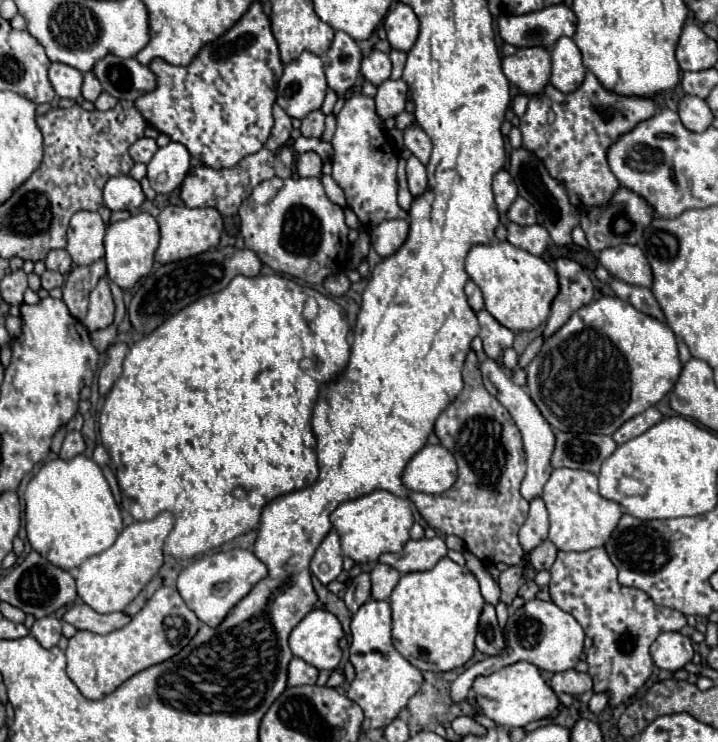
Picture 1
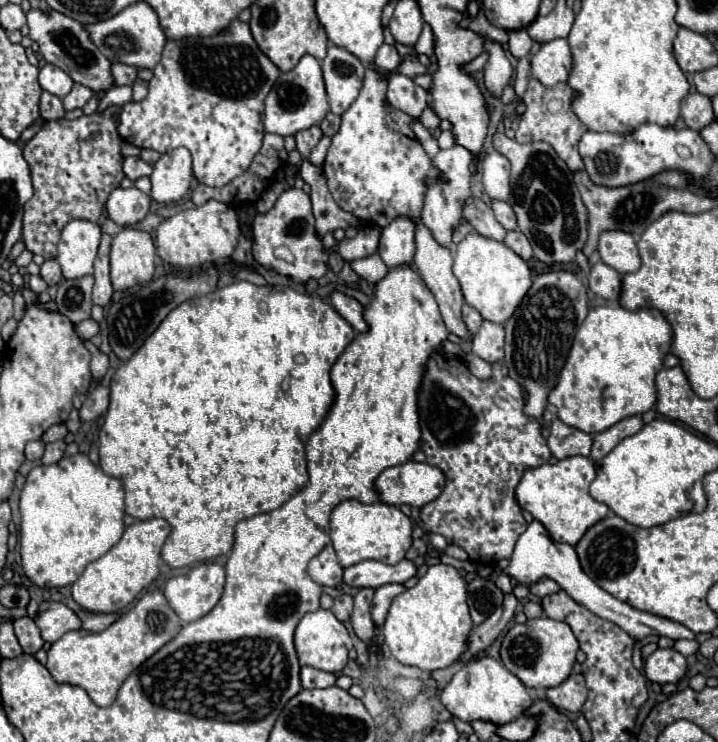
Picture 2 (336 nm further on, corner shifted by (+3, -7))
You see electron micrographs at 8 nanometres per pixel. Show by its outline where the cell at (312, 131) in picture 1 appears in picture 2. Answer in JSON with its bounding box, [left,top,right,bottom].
[295,126,323,158]

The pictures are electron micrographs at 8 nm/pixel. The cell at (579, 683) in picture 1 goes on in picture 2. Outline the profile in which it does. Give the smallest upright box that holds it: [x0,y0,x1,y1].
[547,674,587,712]

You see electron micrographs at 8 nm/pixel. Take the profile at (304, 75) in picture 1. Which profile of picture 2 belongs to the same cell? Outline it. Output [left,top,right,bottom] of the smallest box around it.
[263,54,329,136]

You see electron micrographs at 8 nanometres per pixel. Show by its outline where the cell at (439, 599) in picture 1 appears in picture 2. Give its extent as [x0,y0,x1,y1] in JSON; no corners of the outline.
[381,564,471,672]

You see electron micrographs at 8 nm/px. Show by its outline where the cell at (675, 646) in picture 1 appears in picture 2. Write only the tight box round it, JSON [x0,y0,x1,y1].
[645,648,687,684]

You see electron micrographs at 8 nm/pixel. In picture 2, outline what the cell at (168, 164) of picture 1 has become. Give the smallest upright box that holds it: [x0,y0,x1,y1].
[151,148,193,204]

